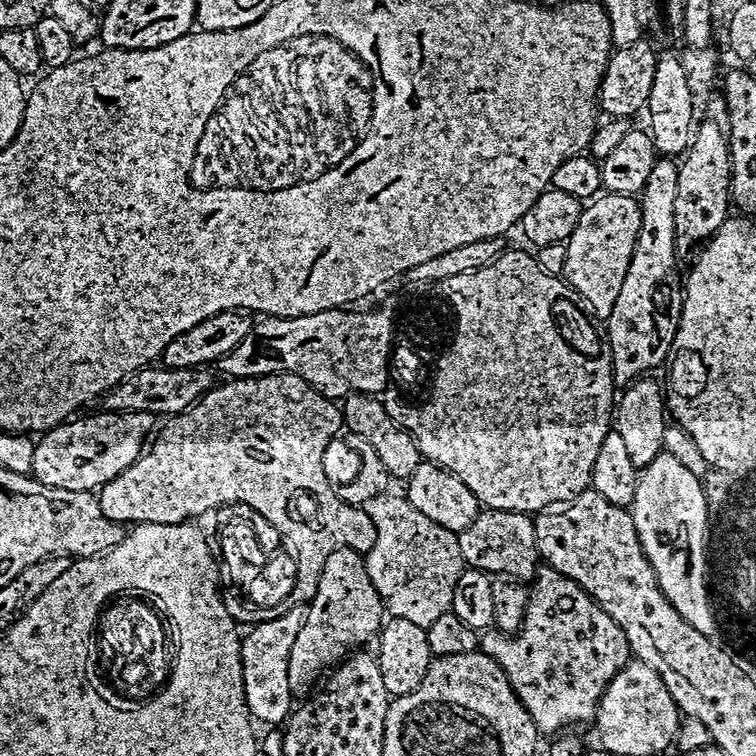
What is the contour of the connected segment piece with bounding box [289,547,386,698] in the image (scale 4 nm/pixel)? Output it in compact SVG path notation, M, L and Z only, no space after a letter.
M340 547L326 558L318 589L305 609L302 626L294 638L289 661L289 685L293 697L307 697L318 676L345 659L383 627L386 609L370 582L367 559L352 547Z

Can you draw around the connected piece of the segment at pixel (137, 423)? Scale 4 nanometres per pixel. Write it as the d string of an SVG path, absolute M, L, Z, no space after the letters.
M103 410L97 412L97 416L88 416L85 420L69 419L67 422L59 424L57 428L43 433L36 440L31 470L31 475L35 480L46 486L54 486L62 490L95 493L106 482L118 478L118 474L122 474L122 470L126 470L138 459L153 435L153 416L148 412L105 412Z

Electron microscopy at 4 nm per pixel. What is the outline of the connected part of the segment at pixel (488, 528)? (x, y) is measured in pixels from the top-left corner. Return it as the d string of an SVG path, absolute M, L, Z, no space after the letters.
M484 508L459 534L460 549L465 565L477 568L496 578L511 578L528 582L538 571L538 553L534 520L529 513Z

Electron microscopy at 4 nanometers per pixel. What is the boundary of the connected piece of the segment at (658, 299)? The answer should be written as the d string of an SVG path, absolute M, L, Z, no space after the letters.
M658 158L646 186L638 193L642 222L622 290L614 301L614 310L606 318L606 343L612 355L612 379L628 386L641 379L651 368L669 359L673 351L680 311L684 308L682 272L676 269L676 227L674 226L674 193L678 190L678 164L672 158Z

